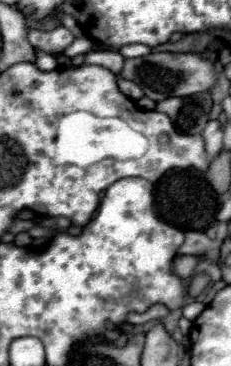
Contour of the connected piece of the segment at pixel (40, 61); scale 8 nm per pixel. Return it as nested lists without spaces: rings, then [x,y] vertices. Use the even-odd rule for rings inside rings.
[[[37,51],[37,63],[35,63],[41,71],[53,71],[57,67],[57,59],[53,55],[47,55],[43,51]]]

